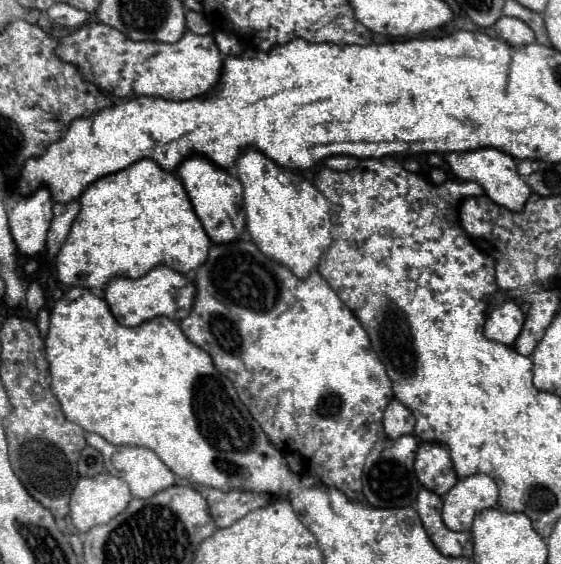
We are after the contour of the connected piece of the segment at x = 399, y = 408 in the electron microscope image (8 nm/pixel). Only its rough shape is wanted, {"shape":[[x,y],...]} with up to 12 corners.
{"shape":[[398,400],[384,410],[388,438],[414,432],[412,412]]}

